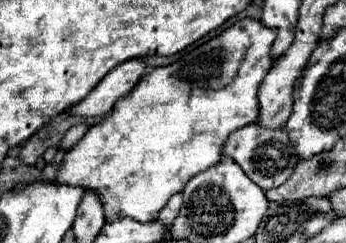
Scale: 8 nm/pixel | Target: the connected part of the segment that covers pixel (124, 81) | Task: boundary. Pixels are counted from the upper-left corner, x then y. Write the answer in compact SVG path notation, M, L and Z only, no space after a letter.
M137 58L119 64L99 82L99 86L95 86L95 90L91 90L87 98L83 98L69 112L85 116L85 118L87 116L99 116L99 118L107 116L113 110L115 102L127 96L137 86L137 82L143 78L145 72L147 72L145 62Z

